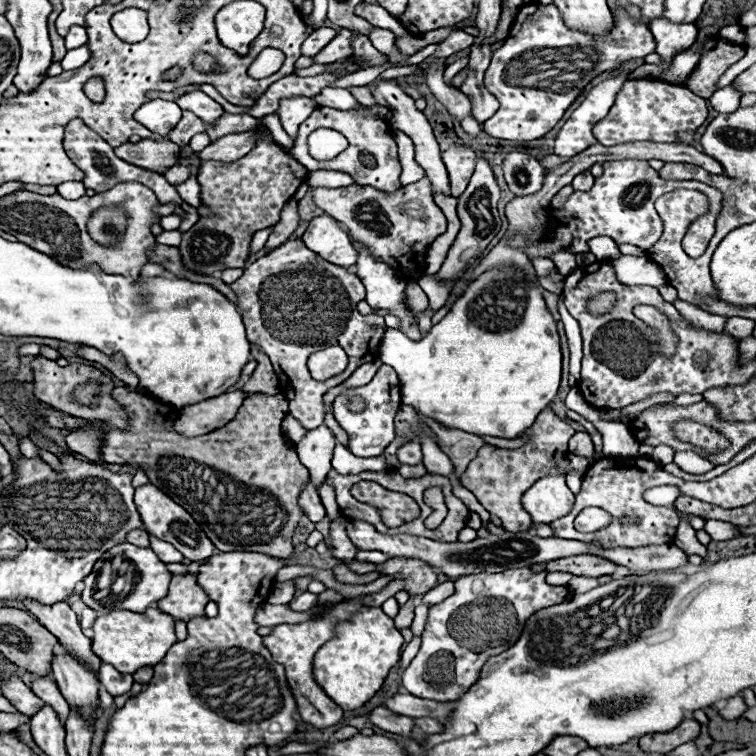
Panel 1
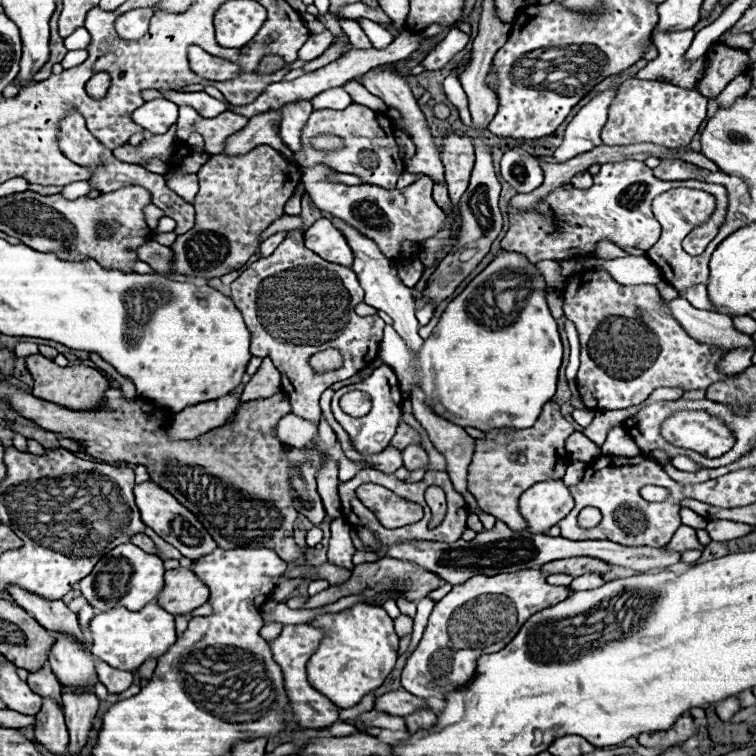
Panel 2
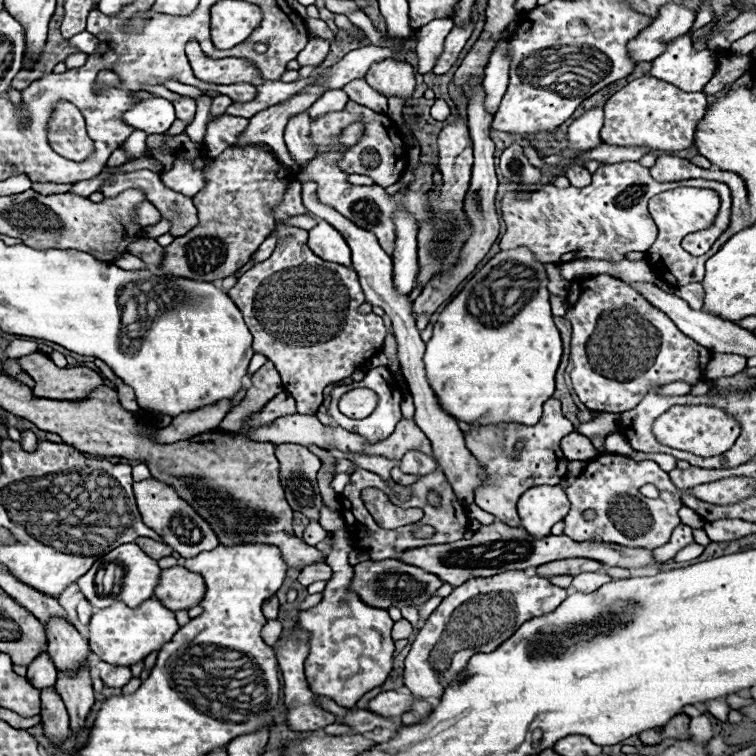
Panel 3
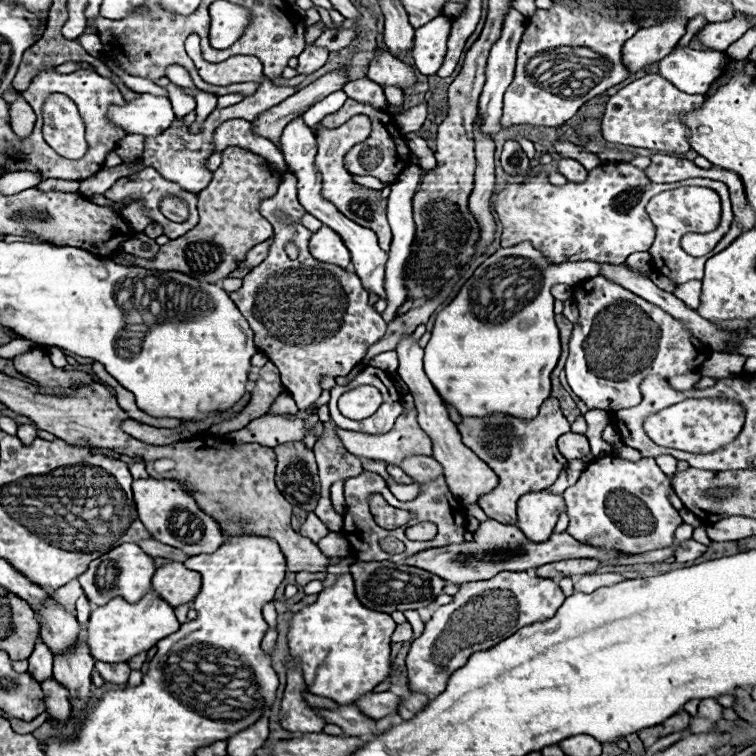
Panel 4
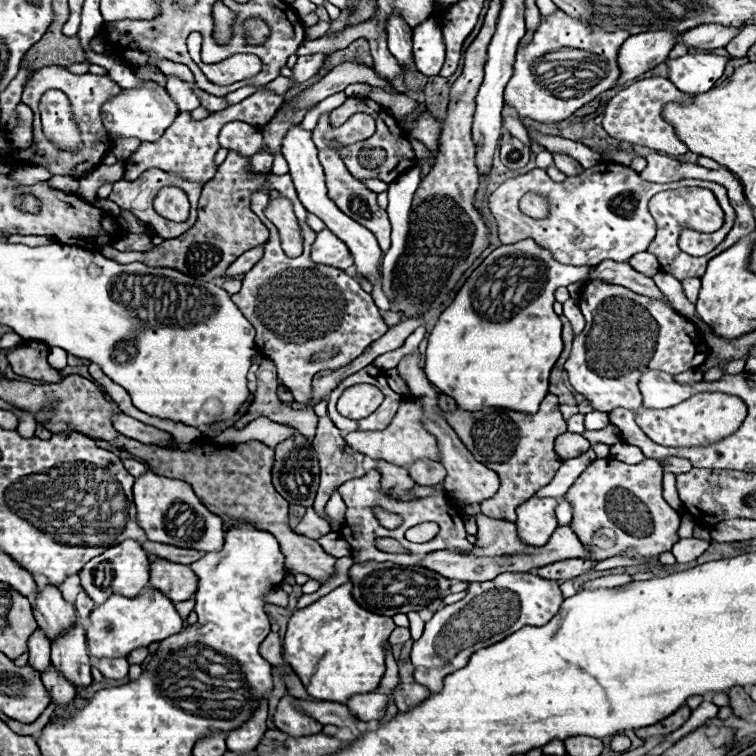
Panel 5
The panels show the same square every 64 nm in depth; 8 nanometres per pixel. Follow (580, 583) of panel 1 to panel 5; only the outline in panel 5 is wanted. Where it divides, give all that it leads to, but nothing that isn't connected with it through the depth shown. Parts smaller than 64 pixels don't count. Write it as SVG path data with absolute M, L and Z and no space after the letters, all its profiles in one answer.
M612 574L612 576L602 576L602 578L596 578L596 580L590 580L582 588L616 588L616 586L624 586L628 582L632 582L632 576Z

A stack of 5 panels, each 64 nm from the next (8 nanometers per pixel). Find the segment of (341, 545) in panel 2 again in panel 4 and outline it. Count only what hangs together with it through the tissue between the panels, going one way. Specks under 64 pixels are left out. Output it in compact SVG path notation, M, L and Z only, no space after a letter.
M350 574L338 578L338 584L318 594L318 600L304 606L290 620L288 648L298 660L308 692L330 698L338 704L352 704L356 696L372 692L390 668L390 636L396 622L390 614L364 608L354 596Z

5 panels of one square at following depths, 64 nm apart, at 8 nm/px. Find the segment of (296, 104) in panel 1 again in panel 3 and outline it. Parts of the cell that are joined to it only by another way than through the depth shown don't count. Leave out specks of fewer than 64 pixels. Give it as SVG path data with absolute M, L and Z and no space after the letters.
M308 112L296 114L296 116L292 116L292 120L288 120L286 130L284 130L284 140L286 140L292 160L300 168L306 168L308 162L316 156L316 144L310 138Z

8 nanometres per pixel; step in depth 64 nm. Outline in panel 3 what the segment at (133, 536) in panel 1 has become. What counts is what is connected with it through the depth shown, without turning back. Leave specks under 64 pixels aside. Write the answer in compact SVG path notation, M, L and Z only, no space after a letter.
M138 538L136 544L138 544L144 552L148 552L148 556L152 556L154 560L160 560L160 558L164 558L164 556L172 556L172 552L174 552L170 546L162 544L162 542L156 542L156 540L152 540L152 538Z

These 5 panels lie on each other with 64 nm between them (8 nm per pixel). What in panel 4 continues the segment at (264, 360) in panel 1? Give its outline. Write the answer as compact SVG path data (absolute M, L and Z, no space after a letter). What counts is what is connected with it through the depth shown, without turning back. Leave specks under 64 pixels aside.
M266 362L260 368L258 380L256 380L256 388L252 392L252 398L248 402L248 406L232 420L226 420L218 426L214 426L214 432L226 434L230 430L242 430L248 422L264 416L266 412L270 412L270 406L274 404L274 400L284 392L284 386L280 384L280 376L276 372L276 366L272 362Z

